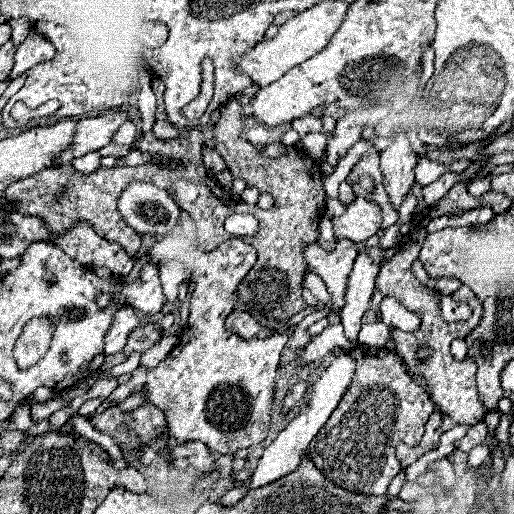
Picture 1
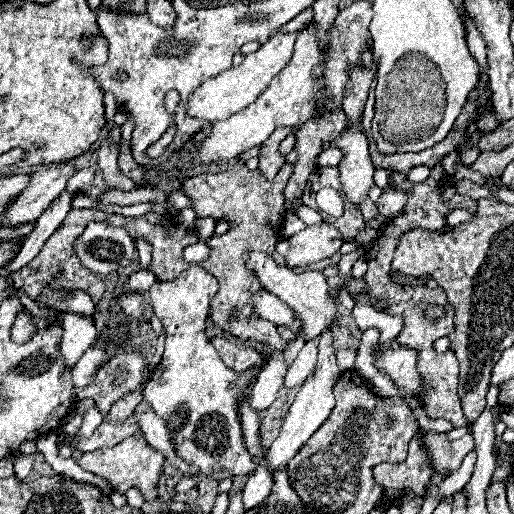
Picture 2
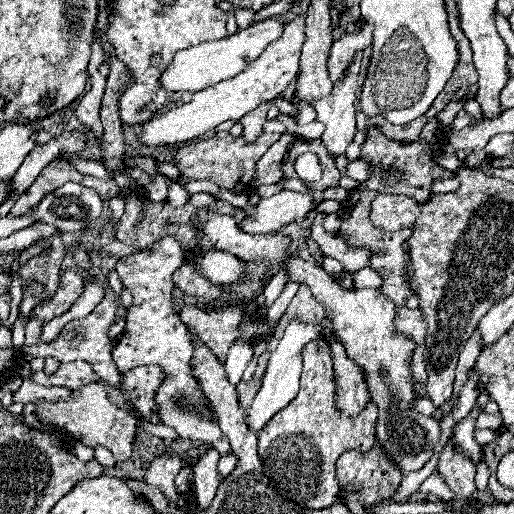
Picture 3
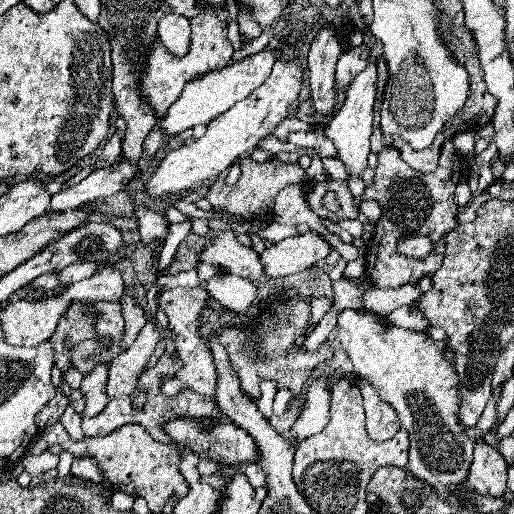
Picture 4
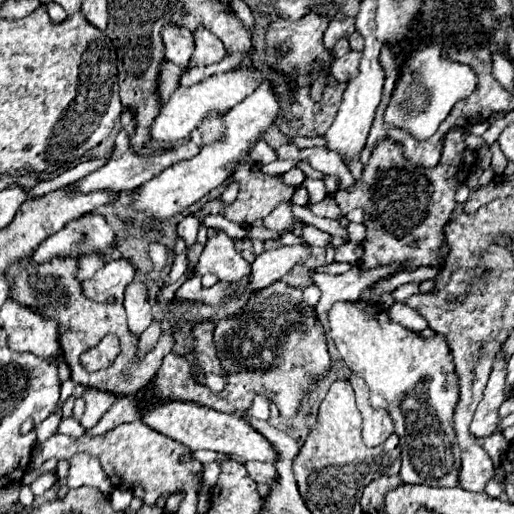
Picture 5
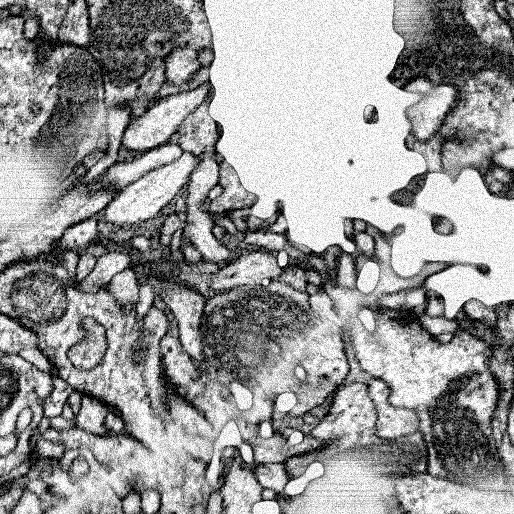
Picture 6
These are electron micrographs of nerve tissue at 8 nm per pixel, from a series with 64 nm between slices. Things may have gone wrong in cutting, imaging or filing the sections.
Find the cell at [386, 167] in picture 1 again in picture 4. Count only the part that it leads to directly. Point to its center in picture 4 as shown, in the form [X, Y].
[350, 130]

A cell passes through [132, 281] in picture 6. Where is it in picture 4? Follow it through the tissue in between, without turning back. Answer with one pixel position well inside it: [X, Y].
[135, 319]

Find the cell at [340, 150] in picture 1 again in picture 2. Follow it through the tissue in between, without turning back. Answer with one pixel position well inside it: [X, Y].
[310, 139]

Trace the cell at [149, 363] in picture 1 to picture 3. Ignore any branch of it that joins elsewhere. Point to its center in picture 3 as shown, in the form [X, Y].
[74, 375]

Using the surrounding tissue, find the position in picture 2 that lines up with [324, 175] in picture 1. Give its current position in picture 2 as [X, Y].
[283, 195]

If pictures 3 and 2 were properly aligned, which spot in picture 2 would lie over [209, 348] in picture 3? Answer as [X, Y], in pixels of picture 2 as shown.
[240, 376]

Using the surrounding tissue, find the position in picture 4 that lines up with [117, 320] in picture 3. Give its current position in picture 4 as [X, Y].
[156, 352]

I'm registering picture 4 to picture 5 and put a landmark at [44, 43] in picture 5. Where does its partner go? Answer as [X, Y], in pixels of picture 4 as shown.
[28, 39]

